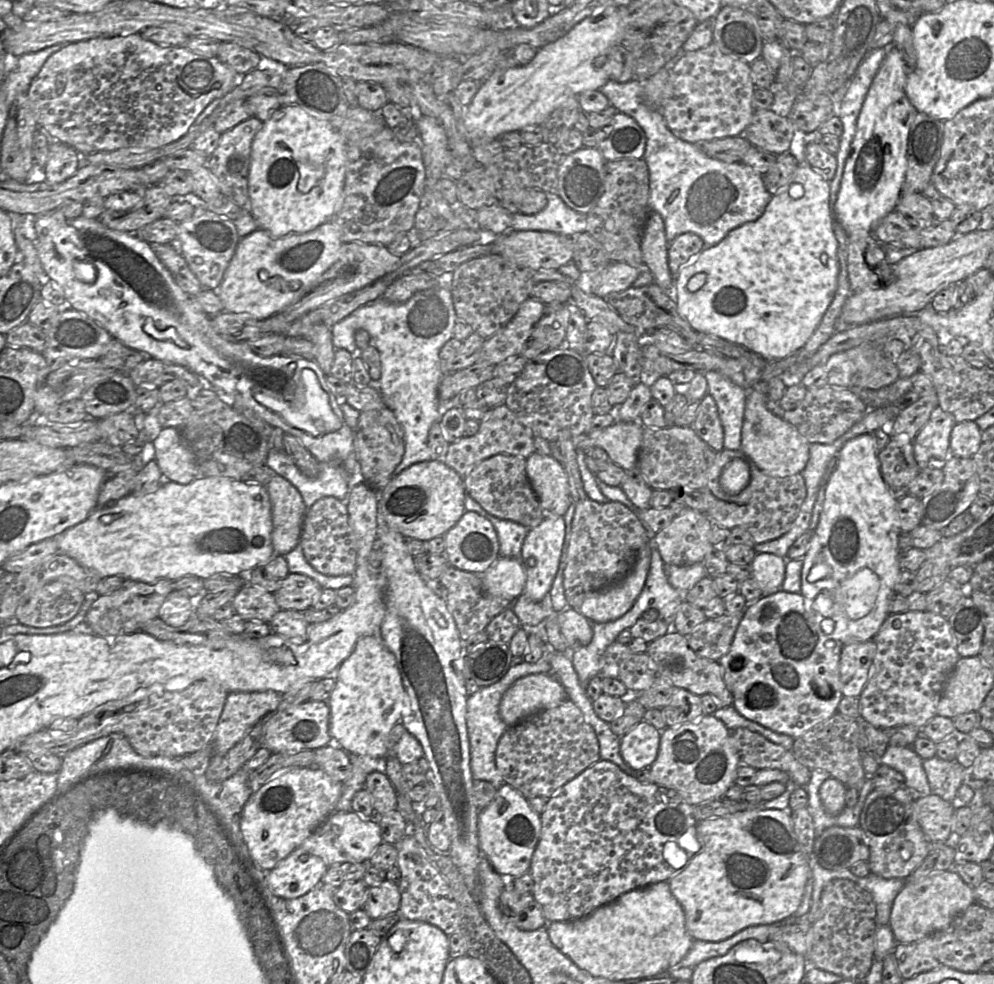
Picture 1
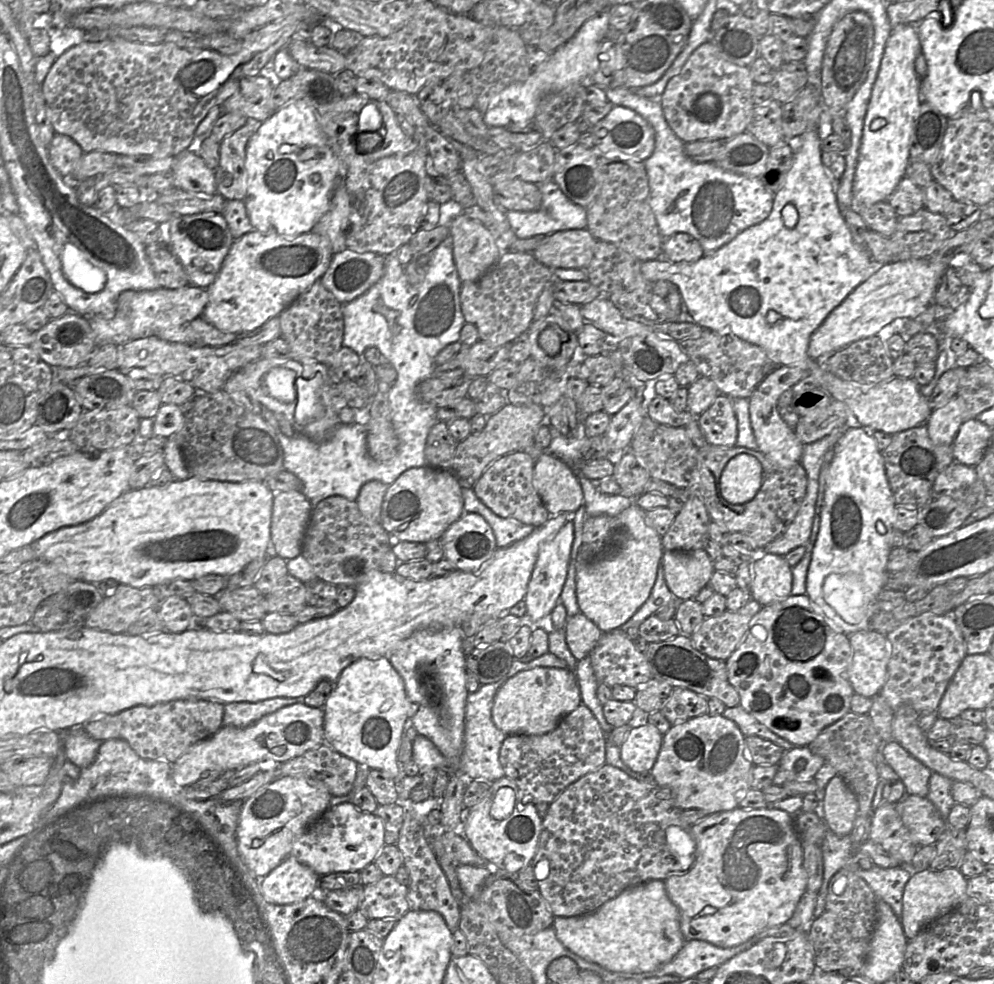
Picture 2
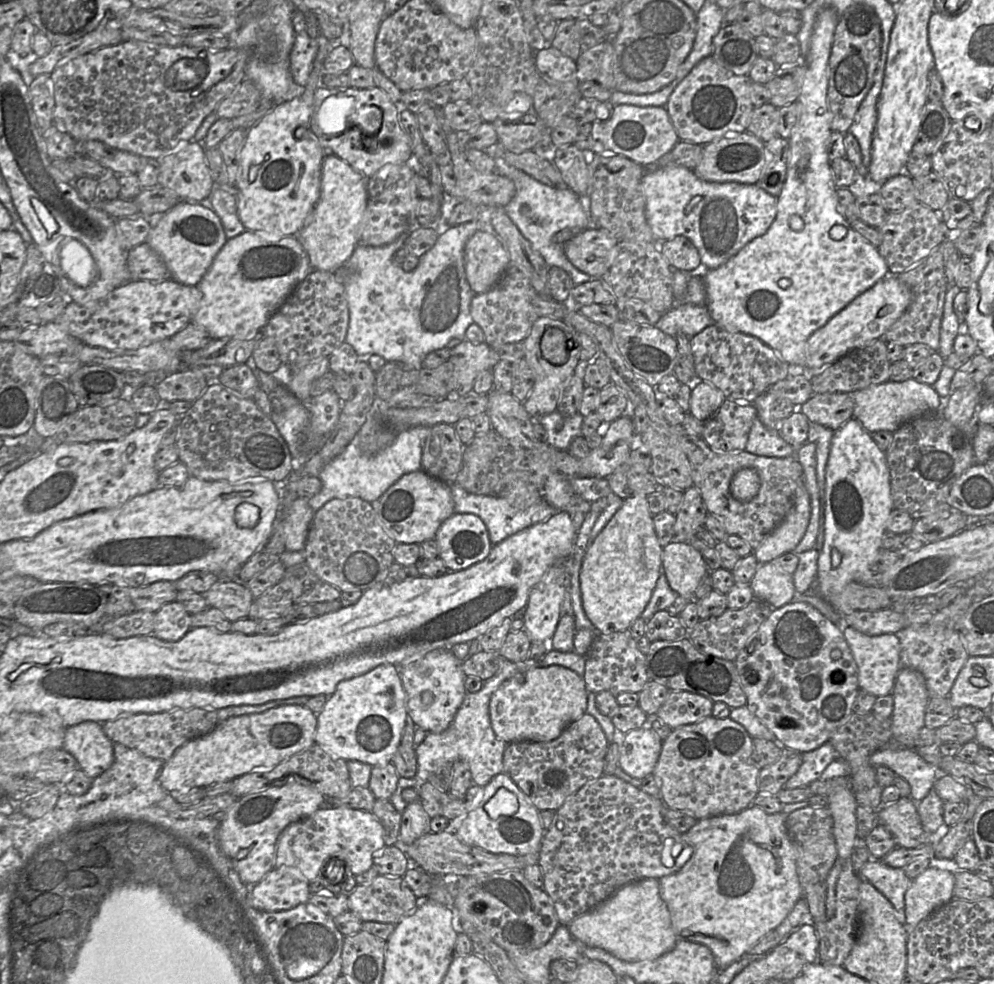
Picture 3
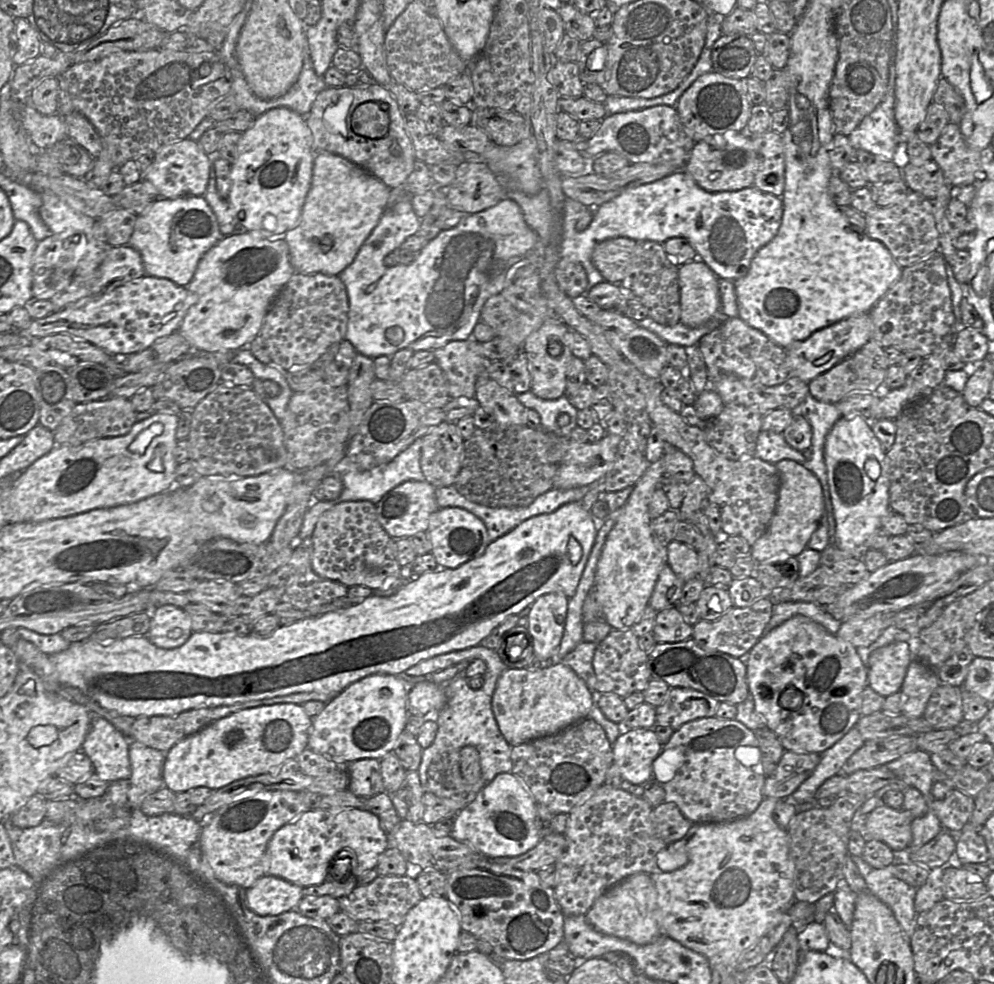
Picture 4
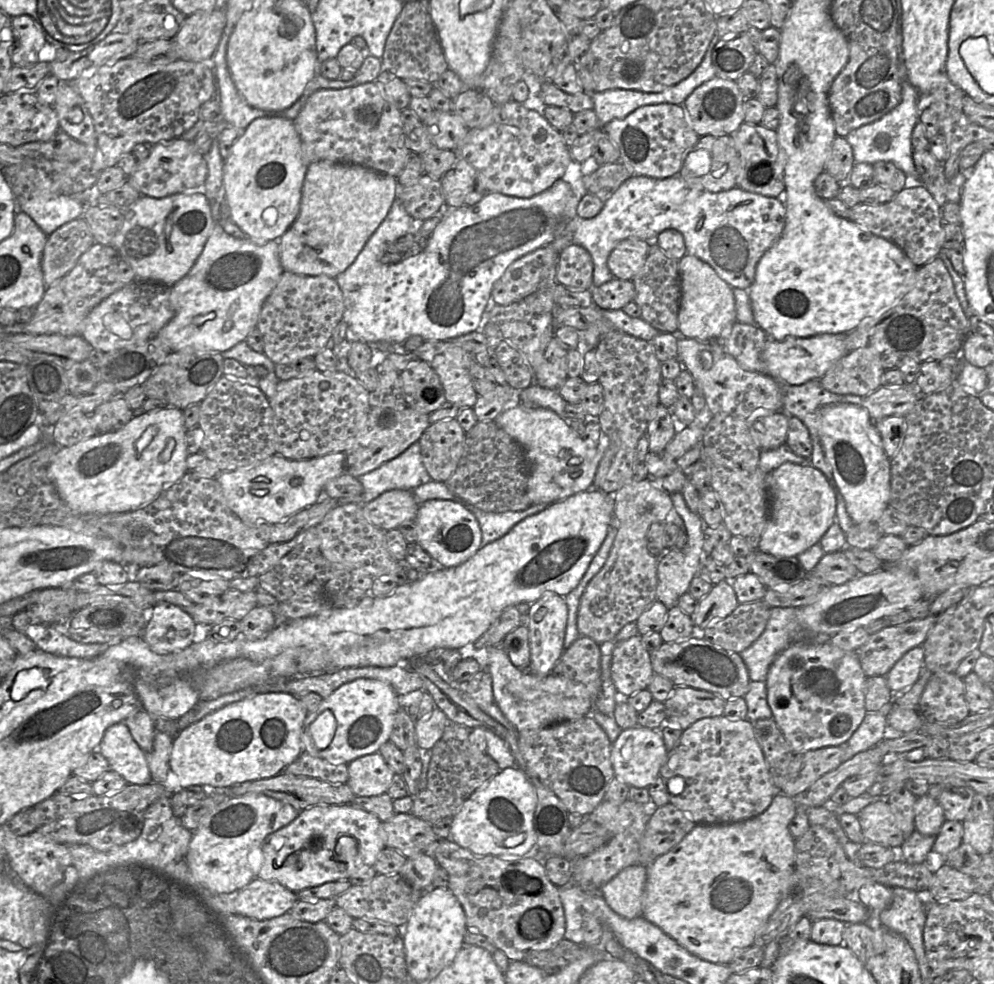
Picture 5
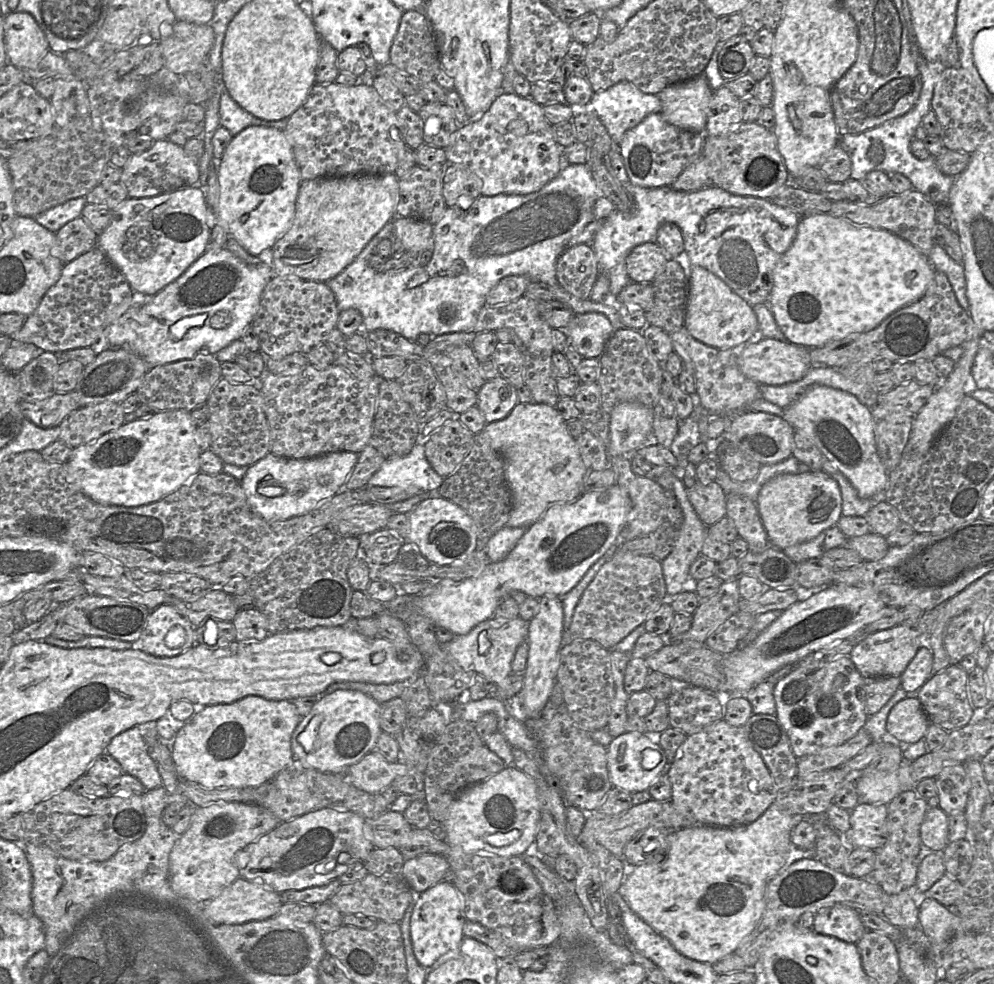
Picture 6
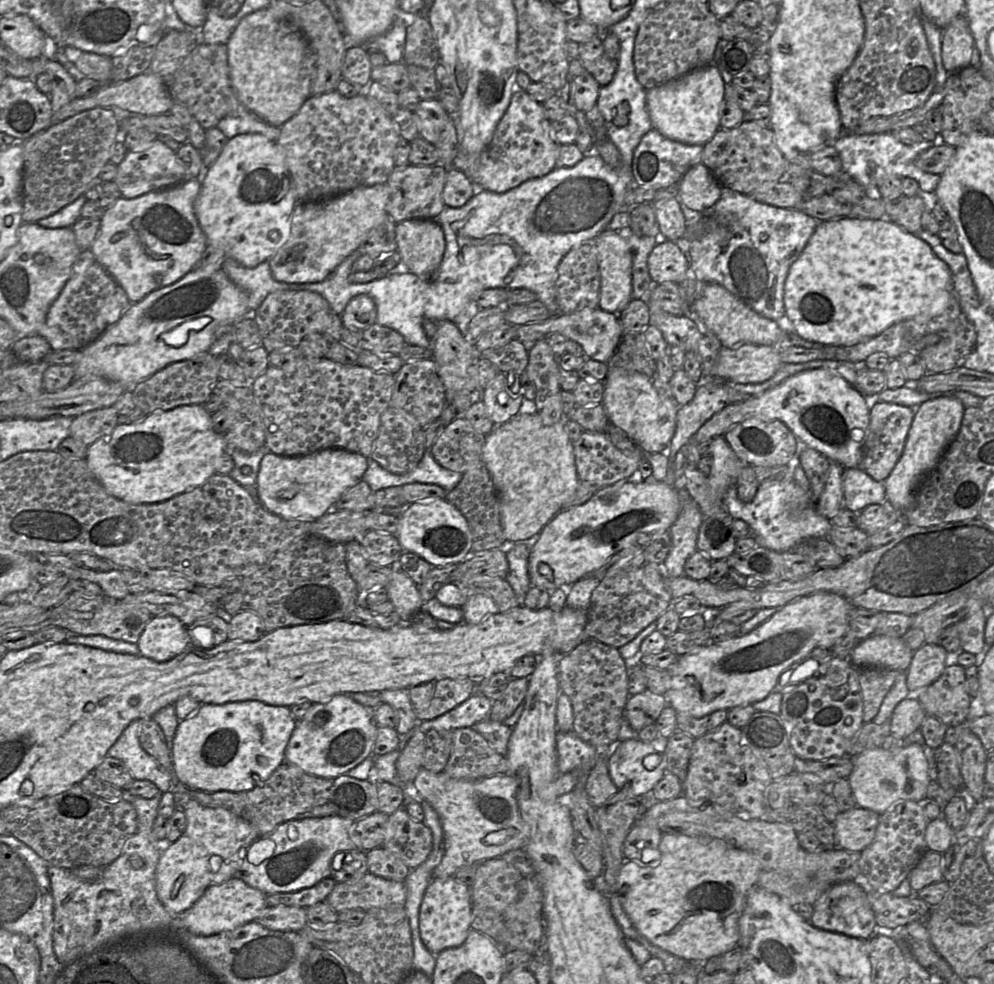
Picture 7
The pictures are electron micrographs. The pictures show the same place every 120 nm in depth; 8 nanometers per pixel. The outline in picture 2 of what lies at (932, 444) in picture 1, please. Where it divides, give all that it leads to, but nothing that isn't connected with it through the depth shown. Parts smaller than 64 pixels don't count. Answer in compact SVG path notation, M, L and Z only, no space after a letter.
M954 396L949 402L933 410L926 427L930 440L935 445L952 445L954 438L966 420L966 405L960 396Z

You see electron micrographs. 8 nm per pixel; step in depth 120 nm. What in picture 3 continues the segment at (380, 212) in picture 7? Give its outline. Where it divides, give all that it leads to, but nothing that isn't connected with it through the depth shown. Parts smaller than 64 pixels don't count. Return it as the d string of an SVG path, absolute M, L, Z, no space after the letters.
M325 154L319 198L296 235L309 257L312 270L334 273L352 256L359 244L361 222L367 206L367 179L336 155Z

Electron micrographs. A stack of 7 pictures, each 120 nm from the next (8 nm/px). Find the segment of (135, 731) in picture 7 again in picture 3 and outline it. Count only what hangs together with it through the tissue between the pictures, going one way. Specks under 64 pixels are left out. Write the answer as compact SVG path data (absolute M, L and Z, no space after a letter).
M84 721L66 728L62 749L73 755L79 769L93 779L114 761L114 743L98 722Z

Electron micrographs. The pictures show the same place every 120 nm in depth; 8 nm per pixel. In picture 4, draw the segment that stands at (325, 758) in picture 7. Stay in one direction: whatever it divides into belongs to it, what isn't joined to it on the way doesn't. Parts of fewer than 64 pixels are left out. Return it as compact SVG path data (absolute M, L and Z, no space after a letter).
M373 674L346 687L330 702L321 713L312 719L308 748L337 763L351 763L363 758L381 760L393 751L399 735L404 731L408 716L409 685L394 675Z

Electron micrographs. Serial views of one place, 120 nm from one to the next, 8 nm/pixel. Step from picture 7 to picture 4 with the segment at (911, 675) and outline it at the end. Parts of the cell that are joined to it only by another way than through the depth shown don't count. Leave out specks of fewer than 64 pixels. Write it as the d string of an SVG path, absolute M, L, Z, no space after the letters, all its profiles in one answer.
M896 640L874 650L866 650L864 655L868 686L883 697L900 692L907 668L913 661L908 643Z

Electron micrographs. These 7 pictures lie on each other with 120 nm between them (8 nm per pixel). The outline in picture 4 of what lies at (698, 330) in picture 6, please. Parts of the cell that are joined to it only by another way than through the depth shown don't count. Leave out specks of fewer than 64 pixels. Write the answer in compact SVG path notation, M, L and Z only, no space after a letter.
M701 258L682 264L677 269L680 322L688 327L700 326L719 311L719 279Z

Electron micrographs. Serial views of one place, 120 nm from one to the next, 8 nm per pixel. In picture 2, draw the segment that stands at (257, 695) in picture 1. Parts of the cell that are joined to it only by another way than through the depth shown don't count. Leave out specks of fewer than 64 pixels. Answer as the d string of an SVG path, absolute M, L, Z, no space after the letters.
M276 697L258 702L232 702L224 705L223 726L245 728L280 708L302 702L303 698Z

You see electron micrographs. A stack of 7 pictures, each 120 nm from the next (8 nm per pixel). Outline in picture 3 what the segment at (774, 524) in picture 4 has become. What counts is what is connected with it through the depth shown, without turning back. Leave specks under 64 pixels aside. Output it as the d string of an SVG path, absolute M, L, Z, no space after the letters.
M801 484L784 520L753 550L757 561L760 564L768 563L782 554L792 552L805 534L810 512L810 496L805 485Z

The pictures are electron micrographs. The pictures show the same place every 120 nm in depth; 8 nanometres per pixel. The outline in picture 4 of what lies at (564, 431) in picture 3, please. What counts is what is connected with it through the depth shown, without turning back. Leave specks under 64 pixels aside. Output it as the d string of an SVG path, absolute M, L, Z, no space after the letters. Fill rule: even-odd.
M529 390L516 394L516 397L524 407L539 414L541 429L546 433L557 435L558 438L565 438L577 426L577 409L570 404L567 396L563 395L555 400L545 400ZM562 414L568 414L570 421L568 425L561 428L557 424L557 419Z

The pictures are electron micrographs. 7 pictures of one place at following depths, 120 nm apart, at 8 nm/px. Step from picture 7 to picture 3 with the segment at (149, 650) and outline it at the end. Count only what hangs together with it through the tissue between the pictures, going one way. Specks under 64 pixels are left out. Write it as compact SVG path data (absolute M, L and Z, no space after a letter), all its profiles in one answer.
M178 601L165 604L155 613L152 634L163 641L178 641L190 629L191 614Z

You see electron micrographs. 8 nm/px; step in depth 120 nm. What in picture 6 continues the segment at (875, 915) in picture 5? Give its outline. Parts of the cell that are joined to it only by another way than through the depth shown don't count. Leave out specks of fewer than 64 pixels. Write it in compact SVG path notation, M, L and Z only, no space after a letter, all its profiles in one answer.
M911 890L891 895L882 917L901 929L919 927L919 908L911 899Z

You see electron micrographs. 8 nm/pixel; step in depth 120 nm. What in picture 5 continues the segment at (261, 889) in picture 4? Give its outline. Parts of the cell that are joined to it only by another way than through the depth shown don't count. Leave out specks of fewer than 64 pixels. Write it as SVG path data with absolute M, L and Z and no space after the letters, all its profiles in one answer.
M255 878L241 890L234 892L234 913L268 920L291 910L298 901L296 893L275 881Z

